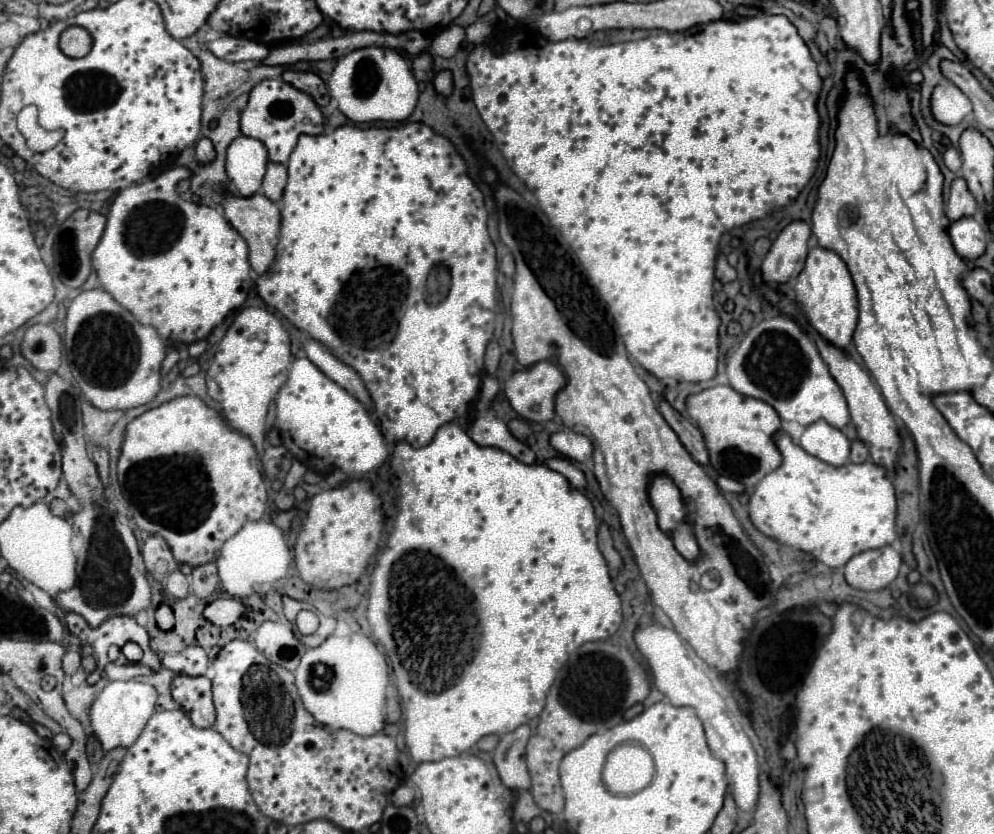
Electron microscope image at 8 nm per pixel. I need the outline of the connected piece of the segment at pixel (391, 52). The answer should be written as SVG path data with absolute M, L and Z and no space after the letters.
M365 47L337 61L329 77L329 93L339 103L339 111L355 123L405 121L417 105L419 87L409 61L395 49Z

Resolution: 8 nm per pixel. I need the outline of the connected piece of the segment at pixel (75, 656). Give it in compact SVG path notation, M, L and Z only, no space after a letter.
M67 649L67 653L63 655L63 671L65 671L65 675L73 675L79 667L81 667L81 651Z

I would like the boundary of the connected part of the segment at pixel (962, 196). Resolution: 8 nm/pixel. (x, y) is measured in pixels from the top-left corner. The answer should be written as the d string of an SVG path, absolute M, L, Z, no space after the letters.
M955 177L951 183L951 195L945 205L945 215L949 221L957 221L965 215L977 213L977 201L967 189L967 181L963 177Z

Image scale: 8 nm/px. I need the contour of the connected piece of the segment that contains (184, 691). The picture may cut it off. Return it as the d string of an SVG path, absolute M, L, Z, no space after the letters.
M175 677L171 683L171 695L195 727L213 727L215 707L211 699L211 681L207 677Z

